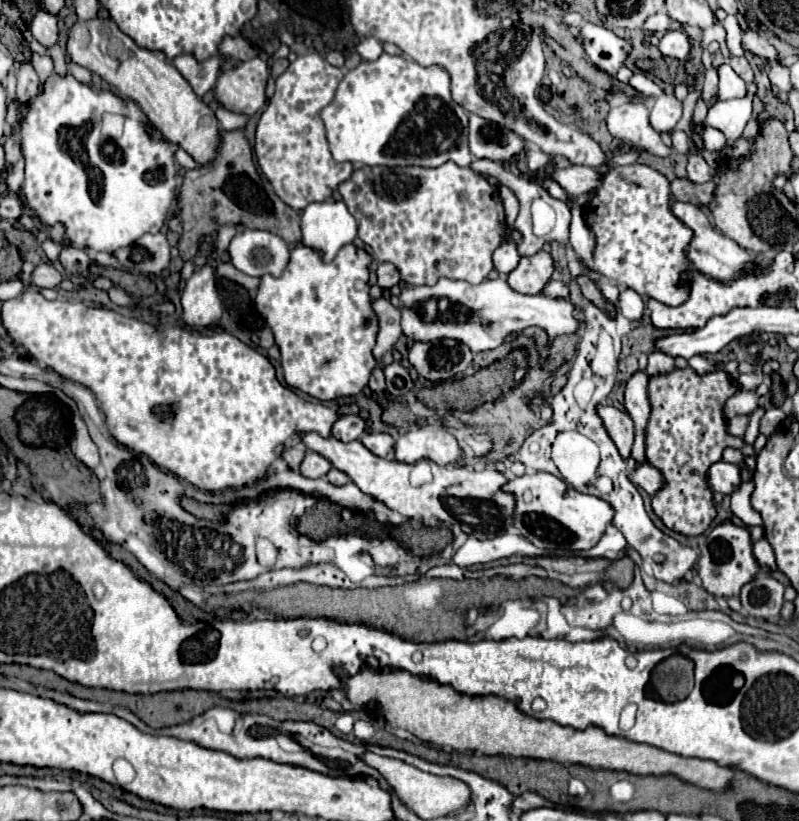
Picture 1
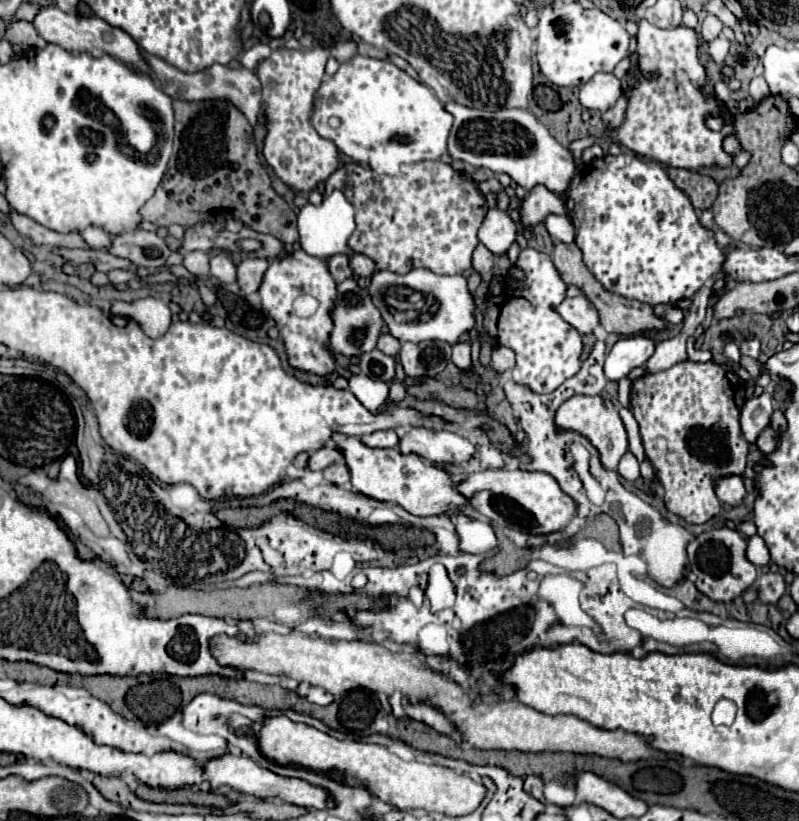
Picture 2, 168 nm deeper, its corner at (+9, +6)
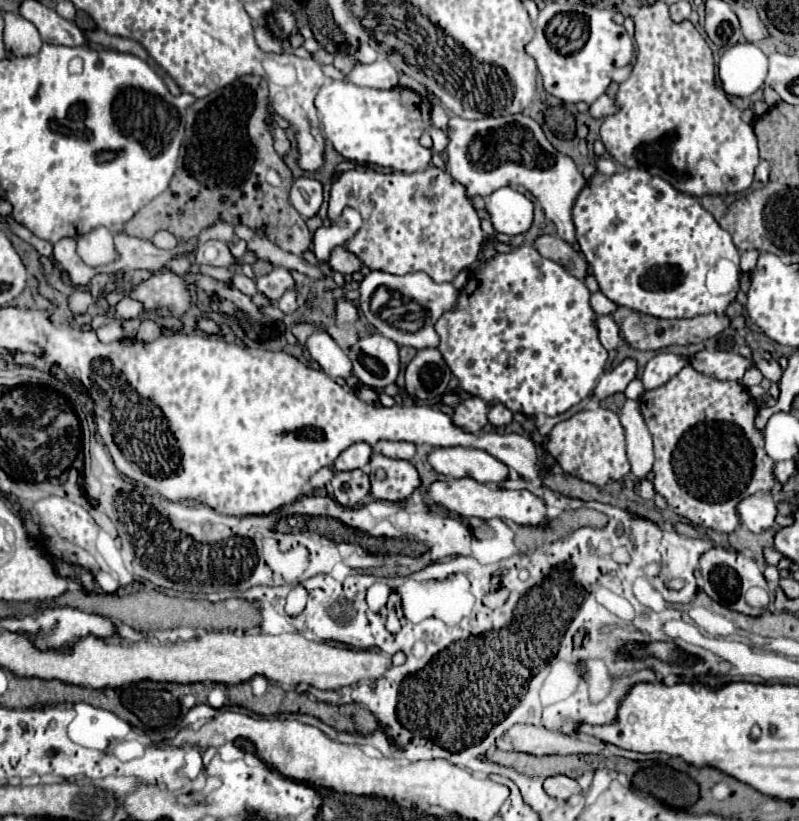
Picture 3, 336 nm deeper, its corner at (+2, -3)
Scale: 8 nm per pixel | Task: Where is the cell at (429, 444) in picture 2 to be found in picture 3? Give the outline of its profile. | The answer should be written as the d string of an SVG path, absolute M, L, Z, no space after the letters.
M435 449L429 453L431 467L447 477L471 477L479 483L503 483L509 467L481 449Z

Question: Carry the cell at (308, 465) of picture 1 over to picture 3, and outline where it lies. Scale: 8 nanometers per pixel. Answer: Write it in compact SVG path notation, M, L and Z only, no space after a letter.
M355 443L351 447L347 447L333 463L333 467L337 471L353 471L353 469L363 469L369 465L369 459L371 459L371 445L367 443Z

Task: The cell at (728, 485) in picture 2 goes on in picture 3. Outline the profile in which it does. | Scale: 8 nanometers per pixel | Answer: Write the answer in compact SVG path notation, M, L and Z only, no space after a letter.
M751 495L739 503L737 511L741 515L743 527L747 527L753 533L763 533L763 531L775 527L777 503L771 497Z

